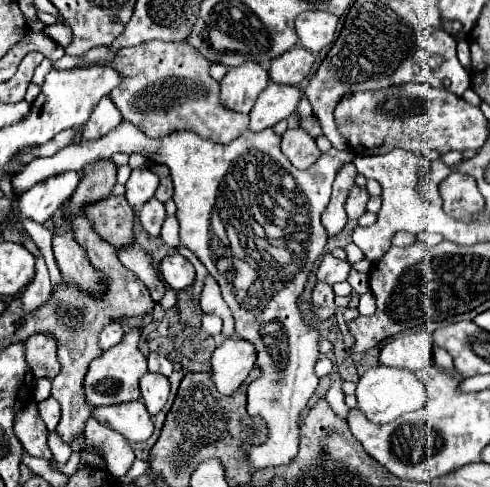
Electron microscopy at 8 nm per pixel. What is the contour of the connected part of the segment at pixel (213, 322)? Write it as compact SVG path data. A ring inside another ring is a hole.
M204 314L204 316L202 316L202 330L208 332L210 336L218 336L220 330L222 330L222 320L220 320L218 316Z

